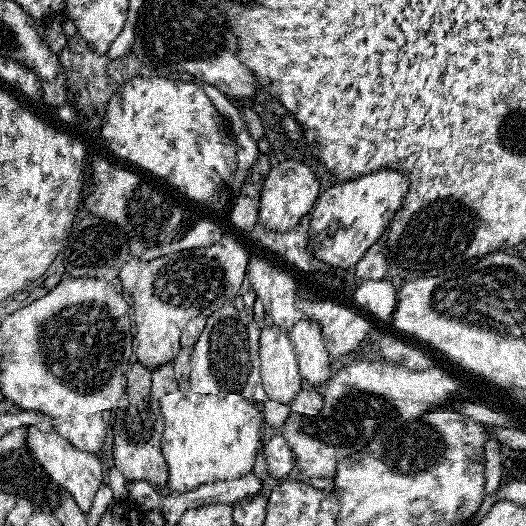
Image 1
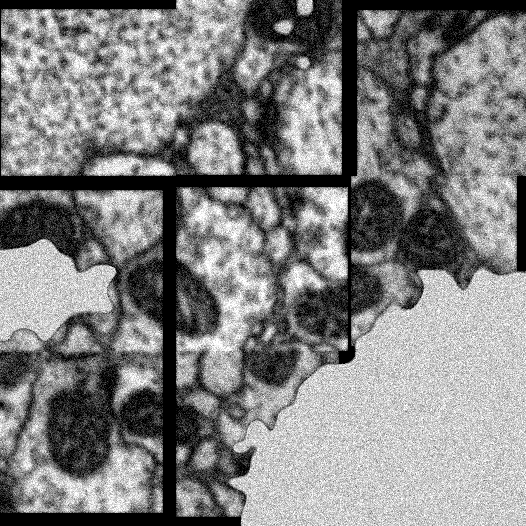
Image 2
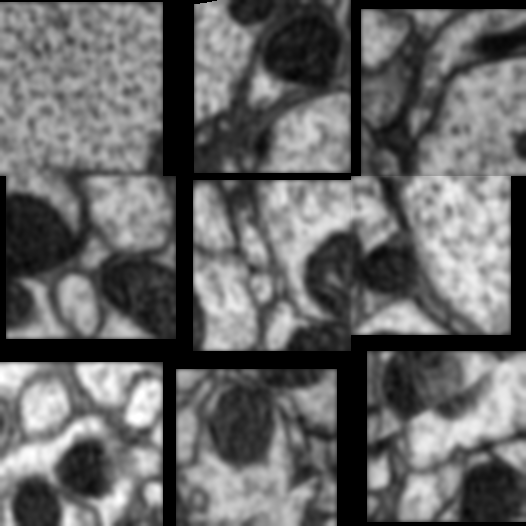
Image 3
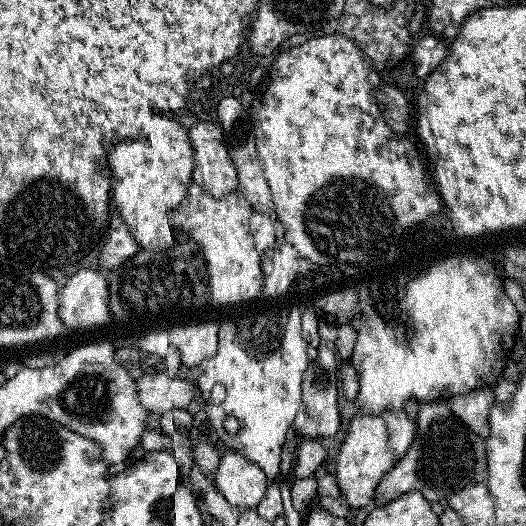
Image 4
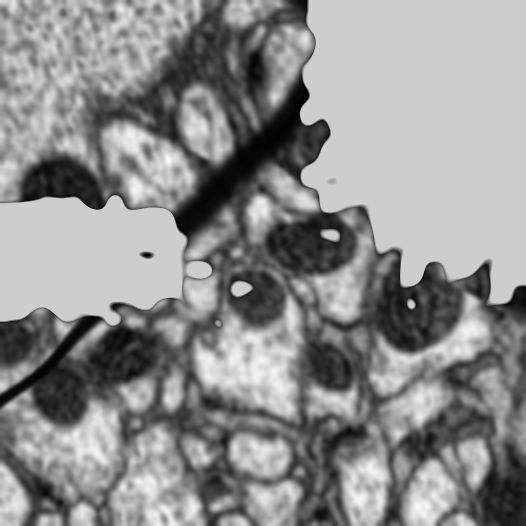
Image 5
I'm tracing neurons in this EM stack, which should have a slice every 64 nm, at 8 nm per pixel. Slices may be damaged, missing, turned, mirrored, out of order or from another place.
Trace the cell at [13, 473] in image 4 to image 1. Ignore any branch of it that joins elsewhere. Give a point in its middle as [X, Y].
[411, 490]

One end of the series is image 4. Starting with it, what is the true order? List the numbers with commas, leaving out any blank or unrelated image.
4, 3, 1, 5, 2

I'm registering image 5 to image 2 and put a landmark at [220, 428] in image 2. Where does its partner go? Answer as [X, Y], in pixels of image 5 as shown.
[190, 357]

